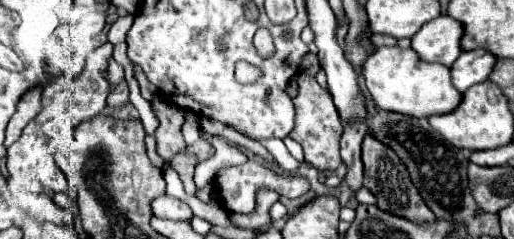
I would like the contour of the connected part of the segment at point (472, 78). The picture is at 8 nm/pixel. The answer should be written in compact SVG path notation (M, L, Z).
M485 50L461 52L461 56L451 66L451 82L459 92L465 92L469 86L487 80L493 70L495 58Z

